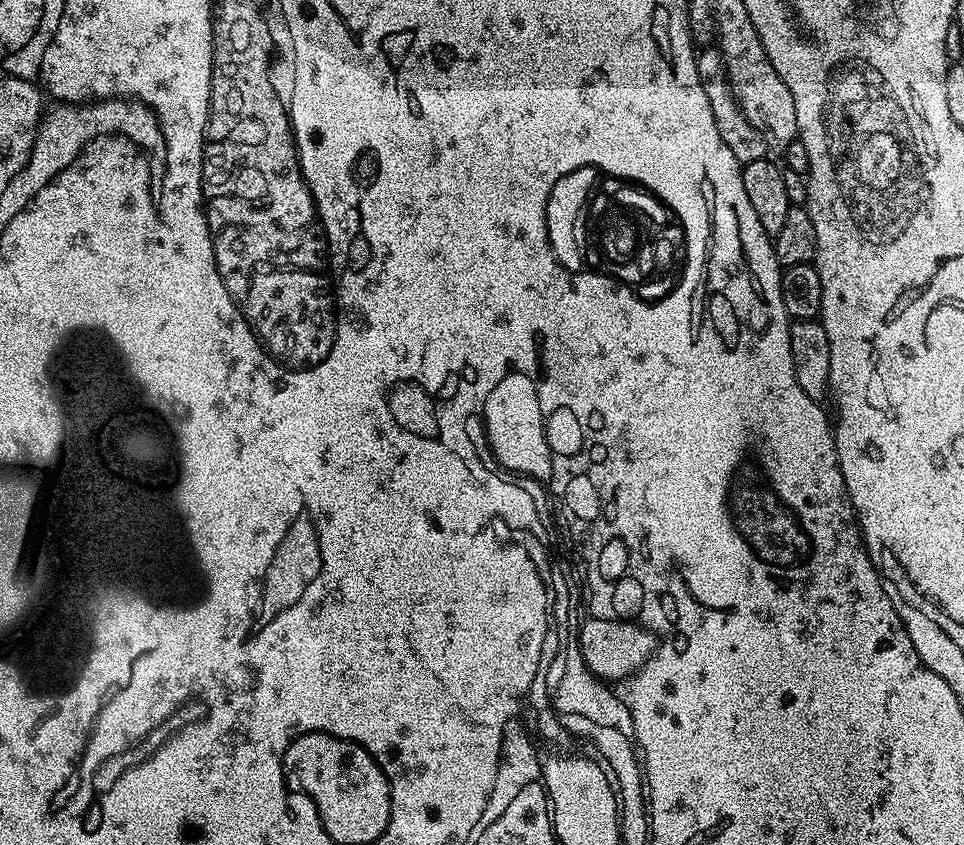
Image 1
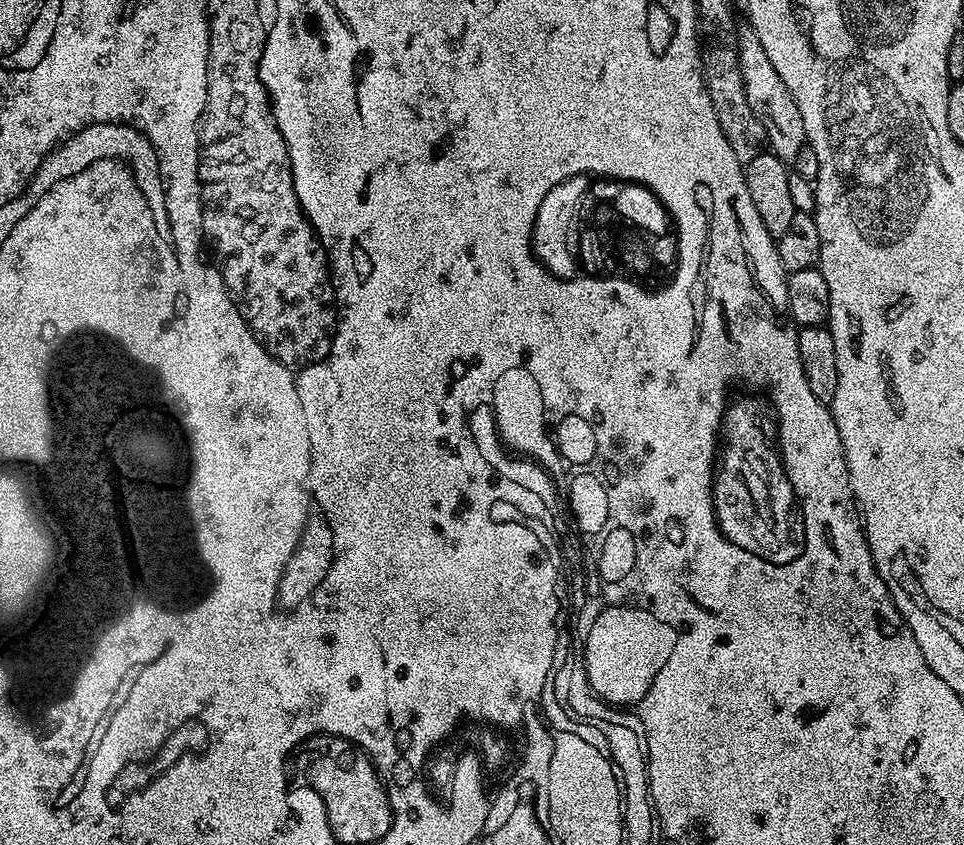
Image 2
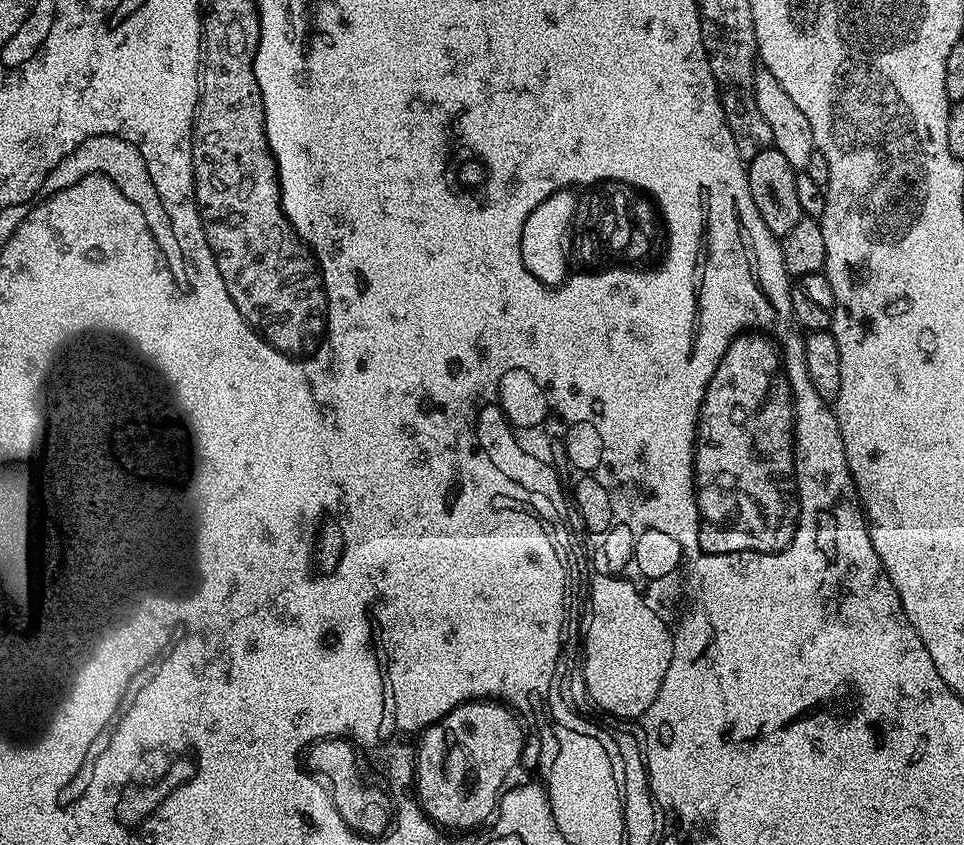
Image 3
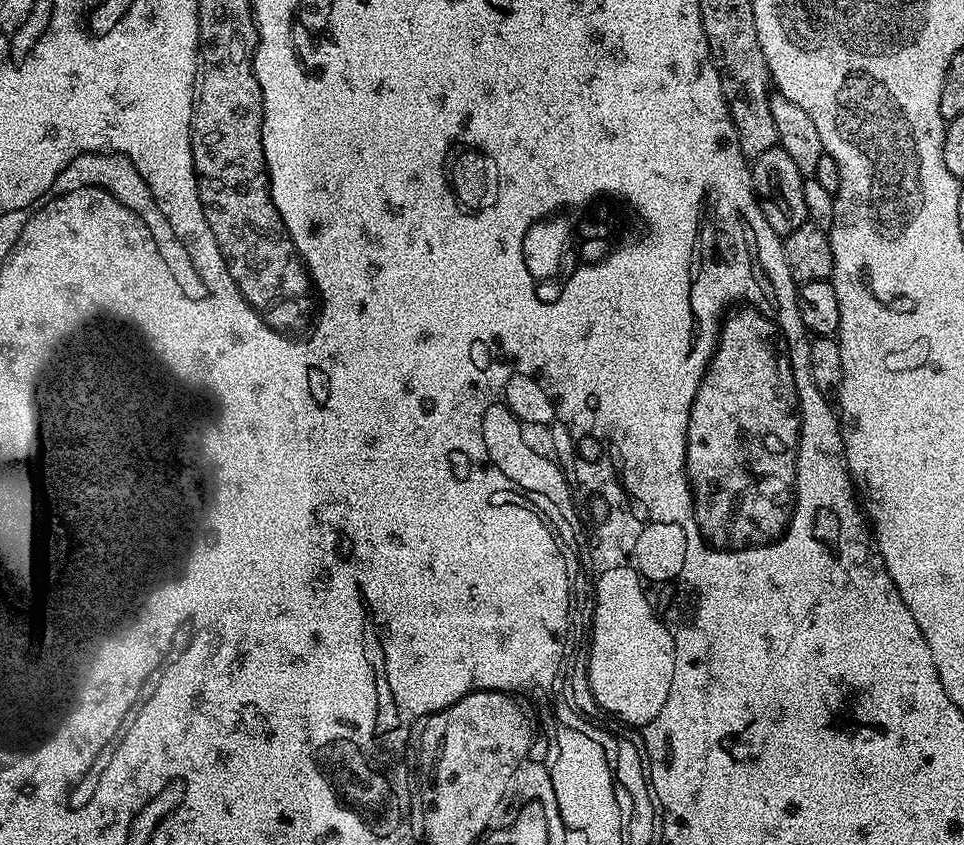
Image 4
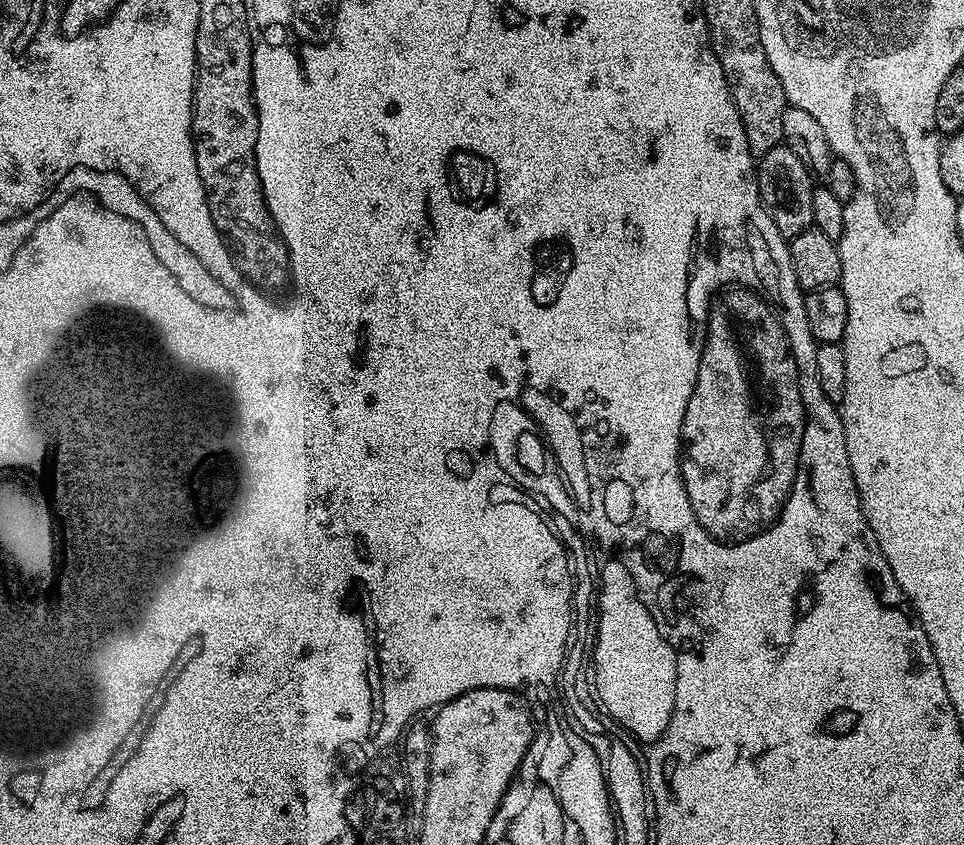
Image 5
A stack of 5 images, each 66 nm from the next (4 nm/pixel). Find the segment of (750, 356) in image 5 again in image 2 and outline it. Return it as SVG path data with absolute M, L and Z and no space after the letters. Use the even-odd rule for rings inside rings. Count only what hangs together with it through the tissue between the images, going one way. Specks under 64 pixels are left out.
M748 395L752 396L733 399L724 409L722 447L718 452L712 482L716 525L729 542L754 554L760 564L772 564L772 568L792 568L792 564L796 564L796 560L804 560L804 552L808 552L808 512L804 512L803 502L796 500L788 475L784 472L784 463L780 461L778 433L771 407L756 397L759 395Z

